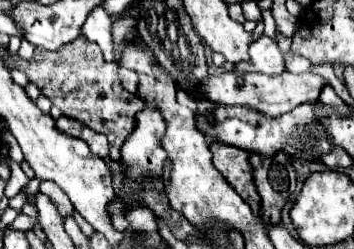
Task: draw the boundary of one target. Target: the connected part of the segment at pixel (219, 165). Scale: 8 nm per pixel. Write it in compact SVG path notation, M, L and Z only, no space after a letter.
M212 143L210 149L214 153L214 167L238 191L238 195L242 195L254 215L258 215L260 199L252 181L252 165L248 161L248 151L230 147L226 143Z

